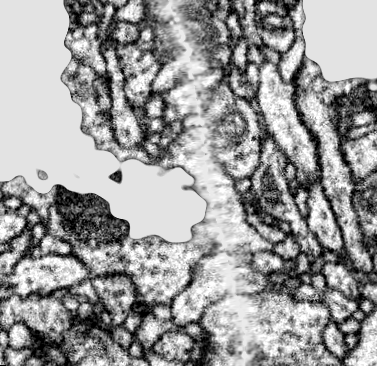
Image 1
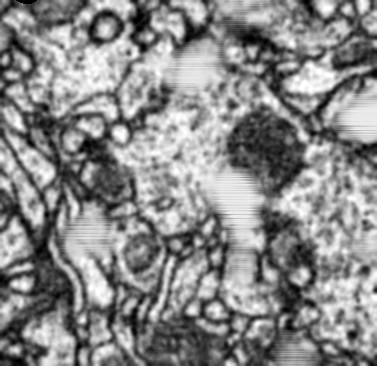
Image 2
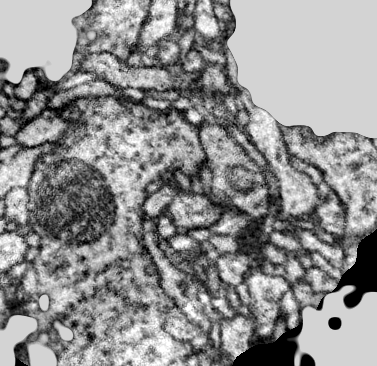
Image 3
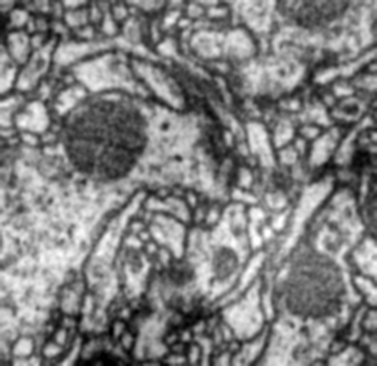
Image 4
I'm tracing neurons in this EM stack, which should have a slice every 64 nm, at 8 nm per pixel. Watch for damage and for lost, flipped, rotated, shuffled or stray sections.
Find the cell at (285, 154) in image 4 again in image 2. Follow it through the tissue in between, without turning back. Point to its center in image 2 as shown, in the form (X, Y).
(71, 141)

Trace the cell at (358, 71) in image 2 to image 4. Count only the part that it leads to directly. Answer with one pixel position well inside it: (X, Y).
(103, 74)

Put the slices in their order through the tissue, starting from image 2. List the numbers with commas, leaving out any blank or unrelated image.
2, 1, 3, 4

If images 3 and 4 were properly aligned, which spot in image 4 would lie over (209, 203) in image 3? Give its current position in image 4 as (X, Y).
(184, 249)

